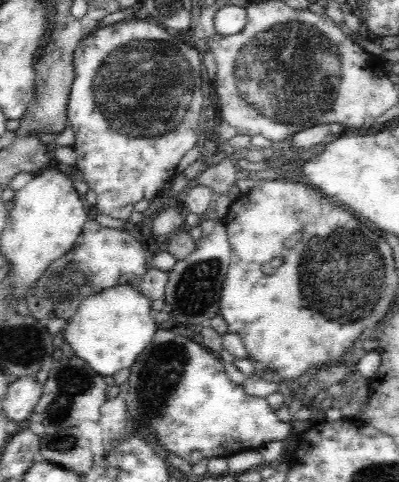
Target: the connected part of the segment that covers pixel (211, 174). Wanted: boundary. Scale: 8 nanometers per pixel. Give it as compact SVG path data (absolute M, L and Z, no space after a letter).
M230 157L222 160L216 164L208 164L208 166L199 174L200 185L208 186L213 189L214 192L220 196L229 196L231 188L236 186L236 173L238 173L239 167L236 162Z

